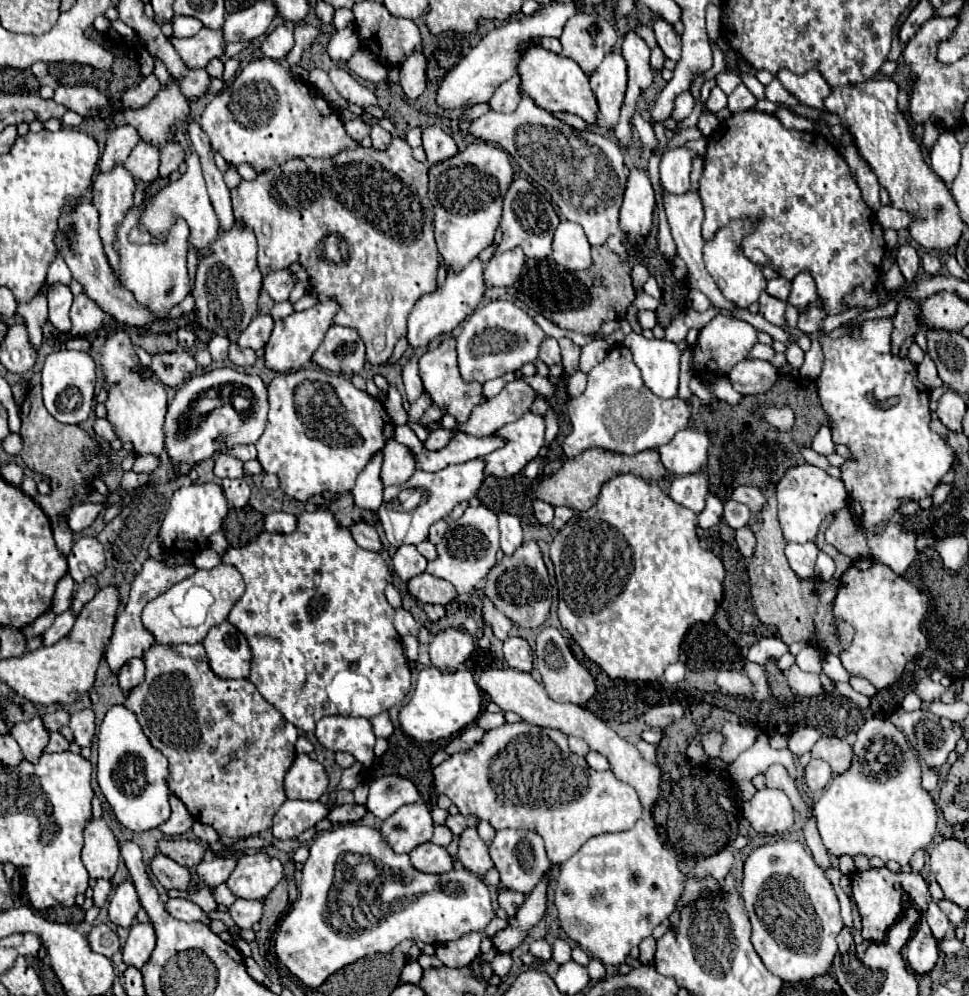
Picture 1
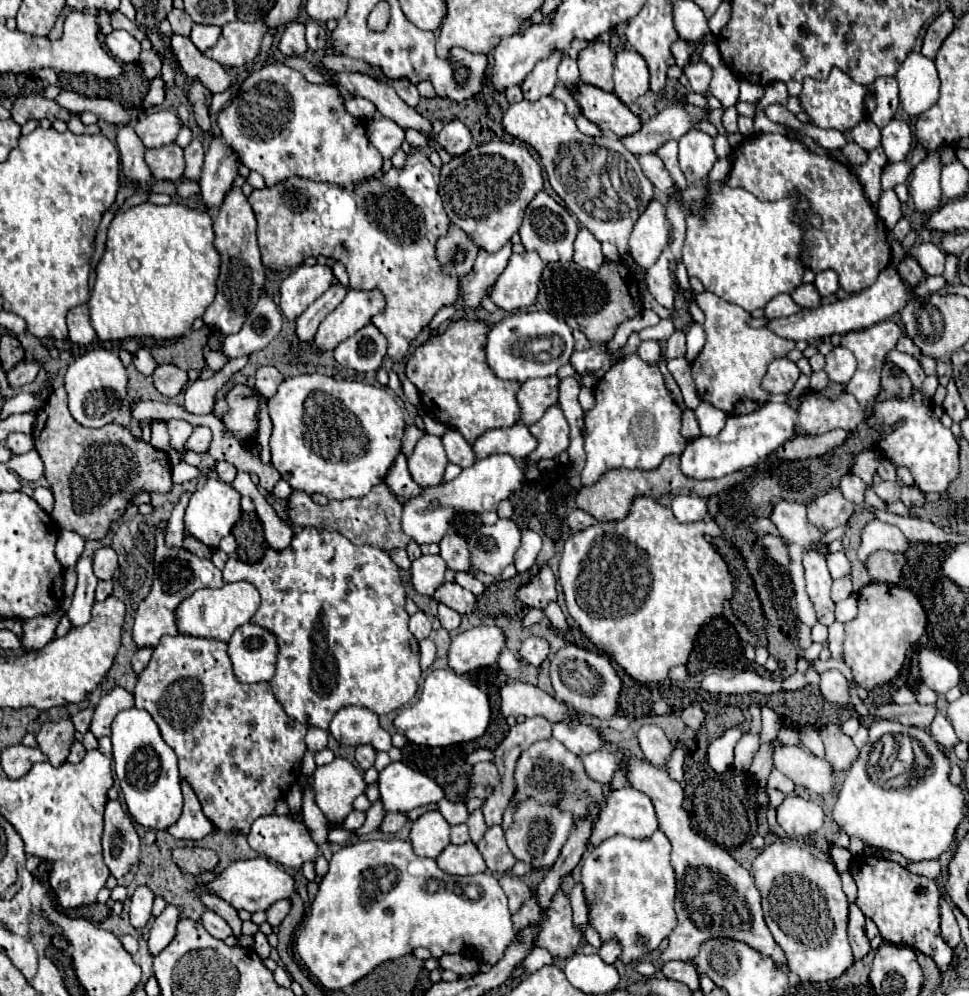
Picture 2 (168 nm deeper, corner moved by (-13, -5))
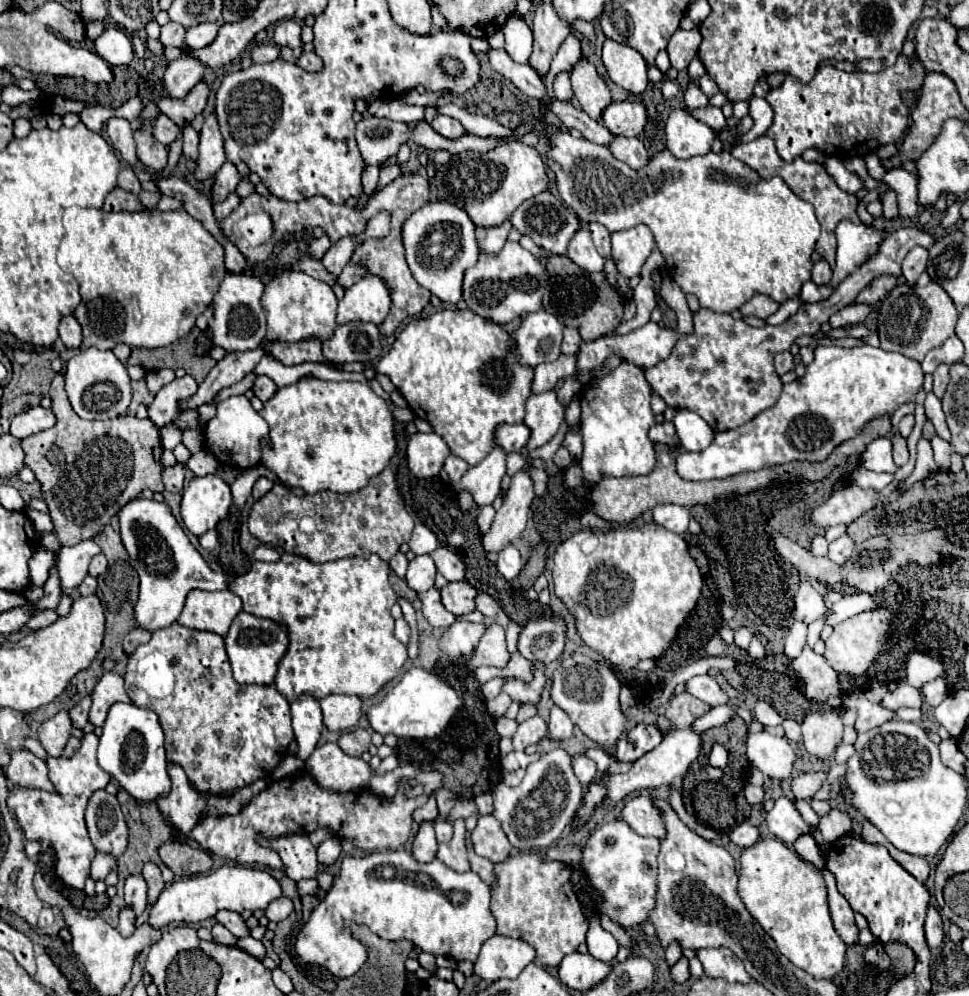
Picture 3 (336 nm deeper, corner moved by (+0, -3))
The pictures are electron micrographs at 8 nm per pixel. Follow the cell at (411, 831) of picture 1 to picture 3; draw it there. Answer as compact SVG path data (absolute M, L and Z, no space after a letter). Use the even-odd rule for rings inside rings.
M425 820L419 824L417 836L413 840L413 848L411 848L415 860L419 862L431 862L435 858L437 852L437 840L435 840L435 830L433 830L433 822Z

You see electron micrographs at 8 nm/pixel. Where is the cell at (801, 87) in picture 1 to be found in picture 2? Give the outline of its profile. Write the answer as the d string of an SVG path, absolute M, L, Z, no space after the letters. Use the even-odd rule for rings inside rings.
M834 68L828 76L828 80L814 80L806 78L802 94L798 96L802 110L808 114L810 122L818 128L834 128L838 132L846 132L854 126L858 126L862 120L868 118L868 112L864 108L864 98L870 92L870 86L862 86L850 78L850 74L842 72L840 68Z

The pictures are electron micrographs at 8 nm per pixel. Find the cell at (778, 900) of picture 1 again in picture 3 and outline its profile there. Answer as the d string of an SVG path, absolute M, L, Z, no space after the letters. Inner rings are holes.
M763 838L743 850L739 894L749 914L775 940L779 952L815 980L833 978L845 966L845 942L833 928L827 904L827 886L821 870L803 860L781 840Z

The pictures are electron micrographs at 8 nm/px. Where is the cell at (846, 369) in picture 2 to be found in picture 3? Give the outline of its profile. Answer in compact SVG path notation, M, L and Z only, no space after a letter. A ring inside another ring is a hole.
M817 346L815 360L807 366L803 378L783 386L779 400L757 414L747 424L717 432L715 440L701 452L687 452L681 450L677 456L677 474L685 480L713 480L713 478L727 478L747 470L761 470L773 464L785 464L791 460L809 460L821 462L829 456L829 452L859 434L865 422L879 414L893 414L899 404L915 400L917 390L923 384L923 370L917 360L911 360L897 352L887 352L883 348L861 346L861 348L841 348L841 346Z

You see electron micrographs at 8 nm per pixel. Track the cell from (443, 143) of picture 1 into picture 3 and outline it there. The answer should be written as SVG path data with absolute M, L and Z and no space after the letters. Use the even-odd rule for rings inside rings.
M437 116L431 122L431 126L435 132L439 132L443 138L449 138L449 140L457 140L459 136L465 134L465 128L455 118L449 118L449 116Z

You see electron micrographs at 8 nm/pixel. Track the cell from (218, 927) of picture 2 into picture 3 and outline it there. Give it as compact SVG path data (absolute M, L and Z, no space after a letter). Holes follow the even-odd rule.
M215 924L215 926L211 928L211 934L213 934L213 942L217 942L217 944L235 946L235 942L237 942L237 938L235 938L225 926L221 926L221 924Z

